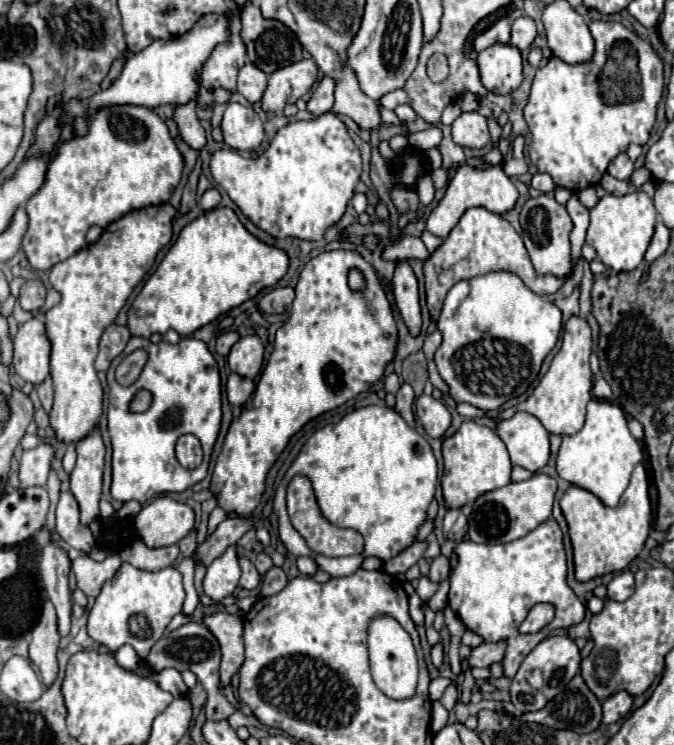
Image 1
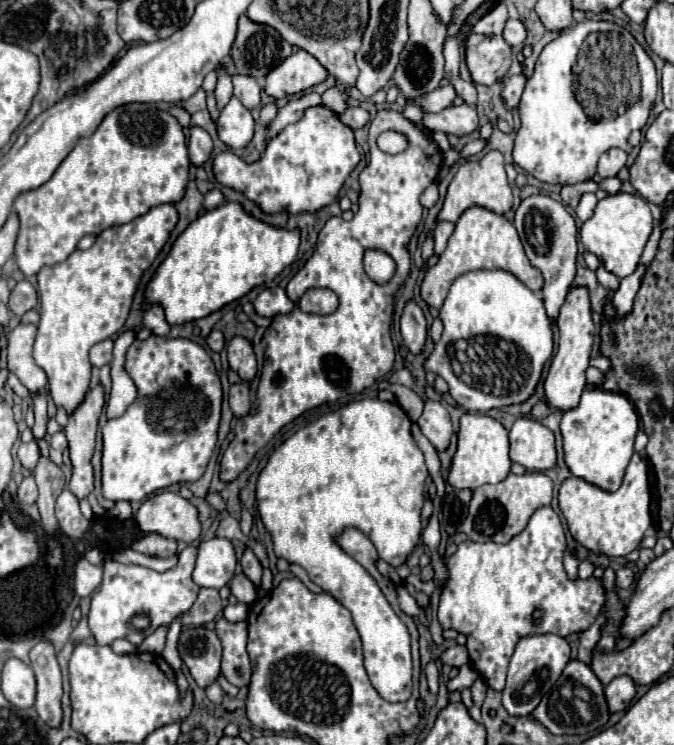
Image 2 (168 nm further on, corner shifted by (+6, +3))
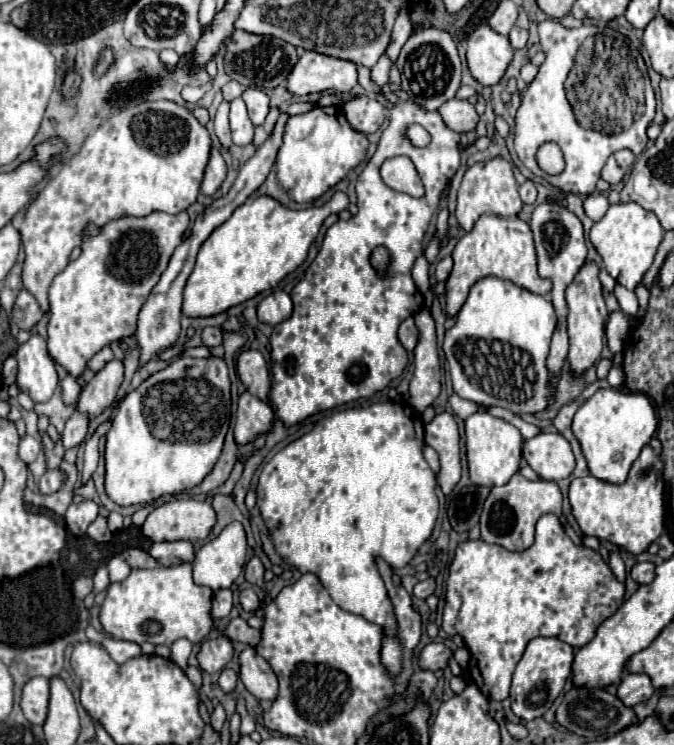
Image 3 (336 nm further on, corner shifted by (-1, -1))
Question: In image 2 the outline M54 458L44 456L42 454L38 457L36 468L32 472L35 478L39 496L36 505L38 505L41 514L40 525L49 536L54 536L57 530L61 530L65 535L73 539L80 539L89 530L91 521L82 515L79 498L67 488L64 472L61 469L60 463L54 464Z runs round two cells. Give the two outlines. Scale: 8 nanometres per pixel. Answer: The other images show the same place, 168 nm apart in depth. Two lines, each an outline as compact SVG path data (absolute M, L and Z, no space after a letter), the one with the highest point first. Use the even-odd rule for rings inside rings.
M40 454L36 468L32 472L39 490L39 496L35 503L38 505L41 514L40 525L51 537L58 530L55 517L55 502L64 487L67 487L61 465L58 462L54 464L53 459L52 456Z
M64 487L55 502L58 530L73 539L80 539L89 530L91 521L82 515L79 498Z

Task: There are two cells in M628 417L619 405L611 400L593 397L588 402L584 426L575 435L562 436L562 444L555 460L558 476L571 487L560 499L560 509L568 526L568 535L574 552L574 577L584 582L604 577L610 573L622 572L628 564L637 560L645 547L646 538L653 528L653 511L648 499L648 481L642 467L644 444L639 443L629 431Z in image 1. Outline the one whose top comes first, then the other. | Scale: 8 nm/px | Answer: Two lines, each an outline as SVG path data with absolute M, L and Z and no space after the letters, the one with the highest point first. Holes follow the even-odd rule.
M593 397L588 402L584 426L575 435L562 436L562 444L555 460L555 469L561 479L590 491L609 508L618 506L635 467L644 461L644 444L631 435L627 420L625 411L615 402Z
M642 463L635 467L628 484L628 488L622 494L622 498L615 508L605 507L598 497L586 489L571 485L560 499L560 509L568 526L568 535L572 542L572 551L574 552L574 577L576 581L584 582L604 577L610 573L622 572L627 569L628 564L633 560L637 560L639 553L645 547L646 538L649 531L653 528L654 519L652 519L653 511L650 507L650 499L648 499L648 481L646 481L646 472L642 467Z

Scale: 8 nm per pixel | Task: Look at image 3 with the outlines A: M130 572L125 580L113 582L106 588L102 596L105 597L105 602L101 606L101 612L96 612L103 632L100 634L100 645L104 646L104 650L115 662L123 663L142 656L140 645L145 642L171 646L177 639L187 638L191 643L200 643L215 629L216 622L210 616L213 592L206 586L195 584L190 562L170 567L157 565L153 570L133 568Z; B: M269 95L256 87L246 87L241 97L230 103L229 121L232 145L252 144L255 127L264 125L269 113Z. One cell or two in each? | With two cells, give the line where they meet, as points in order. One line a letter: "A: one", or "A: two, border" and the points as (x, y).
A: two, border (102, 633), (117, 639), (134, 641), (139, 645)
B: two, border (241, 97), (248, 117), (255, 126)

